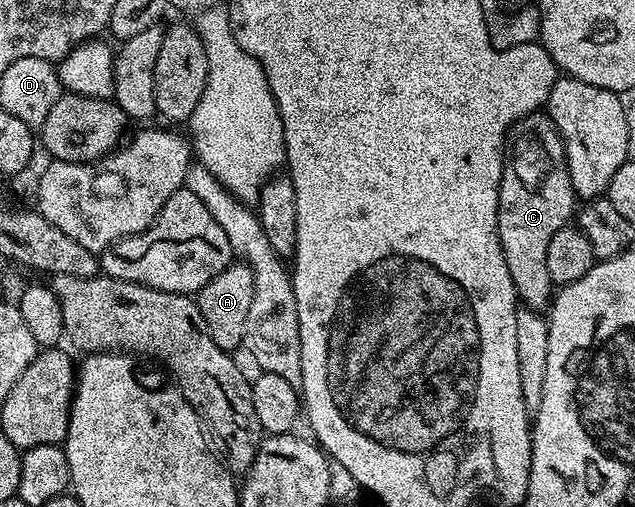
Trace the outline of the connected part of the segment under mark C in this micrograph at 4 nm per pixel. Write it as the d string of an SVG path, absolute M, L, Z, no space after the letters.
M543 111L531 112L526 118L519 120L510 130L506 141L504 173L498 194L498 238L502 246L502 254L506 258L506 270L510 270L510 278L516 287L519 303L525 308L544 310L549 307L554 296L554 285L550 278L550 270L546 267L546 250L550 247L550 238L558 234L558 230L569 227L571 218L578 208L578 197L572 188L572 179L568 173L564 143L558 129L553 128L552 119Z

